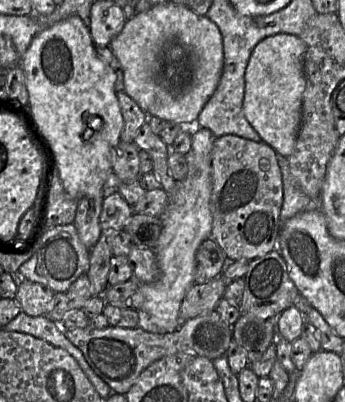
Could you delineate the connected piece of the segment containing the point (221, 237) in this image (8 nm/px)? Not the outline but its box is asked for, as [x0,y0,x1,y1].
[209,135,283,261]

